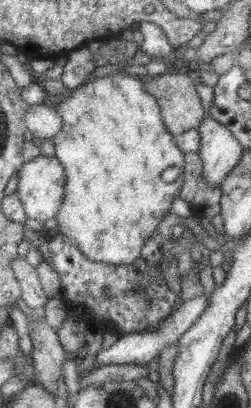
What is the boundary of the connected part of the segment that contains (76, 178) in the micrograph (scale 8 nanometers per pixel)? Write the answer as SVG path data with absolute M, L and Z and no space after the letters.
M121 73L97 77L70 92L61 103L53 105L62 117L63 128L52 140L56 158L66 173L65 197L56 216L58 230L73 238L83 256L91 261L129 265L139 258L147 238L155 233L163 216L172 212L172 203L179 197L183 177L180 175L174 182L165 182L161 173L168 167L183 170L185 154L165 127L157 98L145 91L142 77Z

